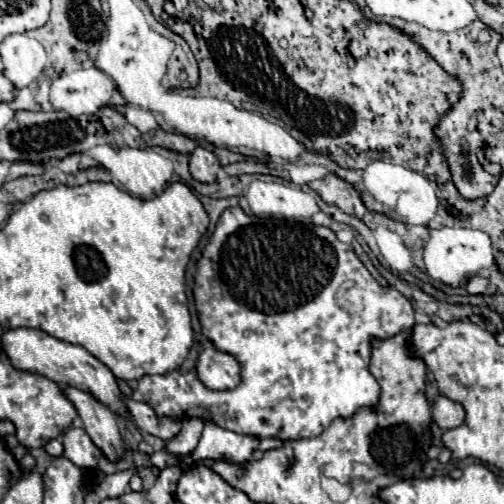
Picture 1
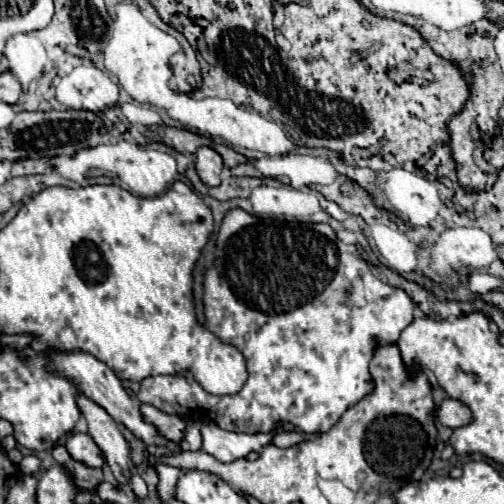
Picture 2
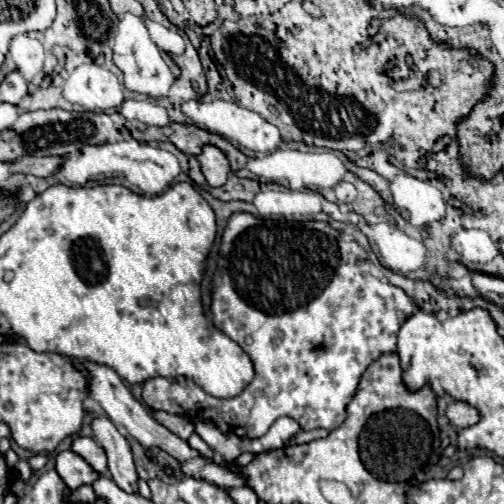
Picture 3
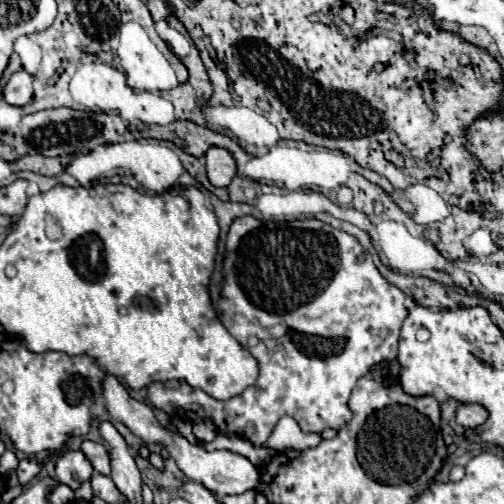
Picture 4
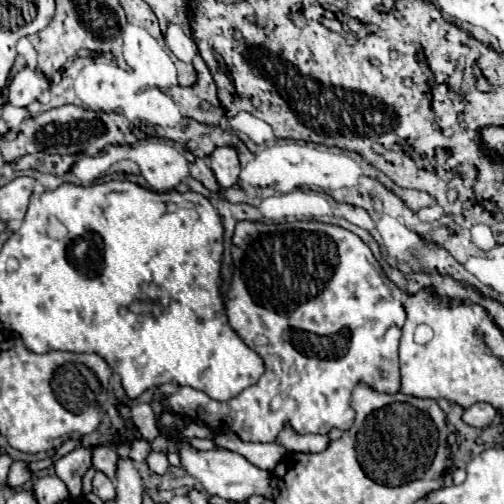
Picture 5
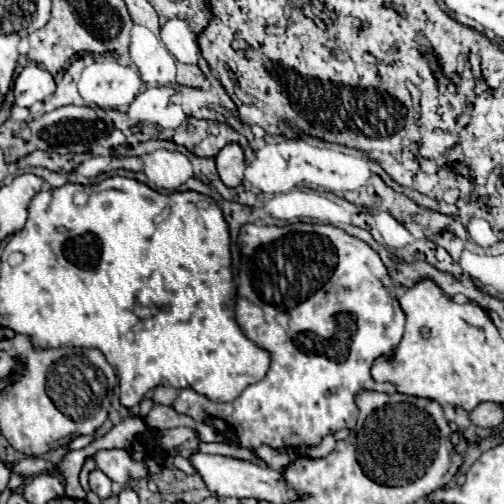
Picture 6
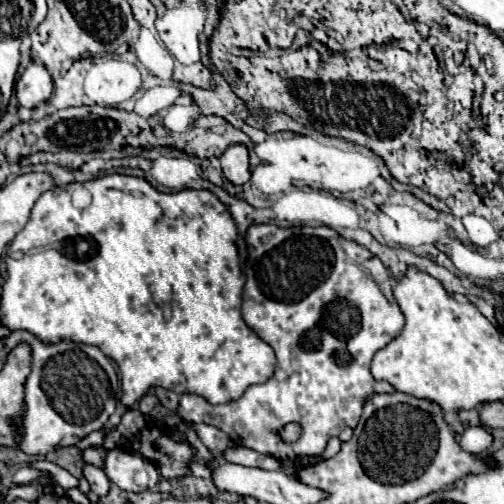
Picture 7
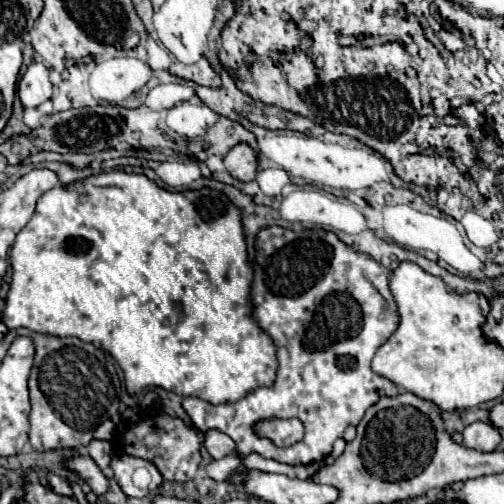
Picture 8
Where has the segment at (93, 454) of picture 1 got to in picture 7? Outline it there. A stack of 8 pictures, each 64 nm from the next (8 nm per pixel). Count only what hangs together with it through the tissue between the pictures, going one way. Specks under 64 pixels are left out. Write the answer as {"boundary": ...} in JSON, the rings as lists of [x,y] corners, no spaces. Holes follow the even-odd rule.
{"boundary":[[[122,448],[106,452],[102,470],[118,488],[126,492],[150,490],[158,484],[160,478],[158,468],[150,460],[144,460],[142,456],[136,456]]]}

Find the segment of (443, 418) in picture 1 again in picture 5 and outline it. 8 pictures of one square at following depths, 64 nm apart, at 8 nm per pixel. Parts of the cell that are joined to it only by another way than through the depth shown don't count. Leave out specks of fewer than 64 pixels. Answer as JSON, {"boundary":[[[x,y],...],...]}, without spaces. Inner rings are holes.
{"boundary":[[[484,402],[466,408],[464,414],[462,414],[462,420],[468,426],[474,426],[474,428],[486,428],[486,426],[492,424],[494,418],[496,418],[496,410],[490,404],[484,404]]]}

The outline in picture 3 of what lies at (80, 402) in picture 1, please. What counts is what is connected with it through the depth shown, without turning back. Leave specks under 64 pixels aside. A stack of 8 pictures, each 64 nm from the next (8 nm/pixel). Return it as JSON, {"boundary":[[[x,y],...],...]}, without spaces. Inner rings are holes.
{"boundary":[[[94,416],[90,426],[94,432],[94,440],[104,448],[108,456],[108,470],[112,474],[112,480],[126,492],[138,492],[138,474],[126,438],[116,430],[108,416]]]}

